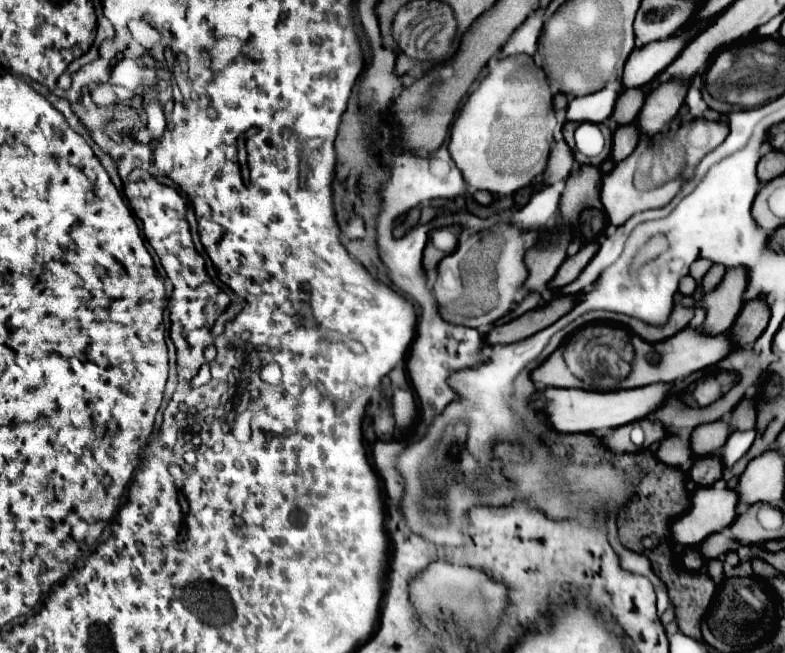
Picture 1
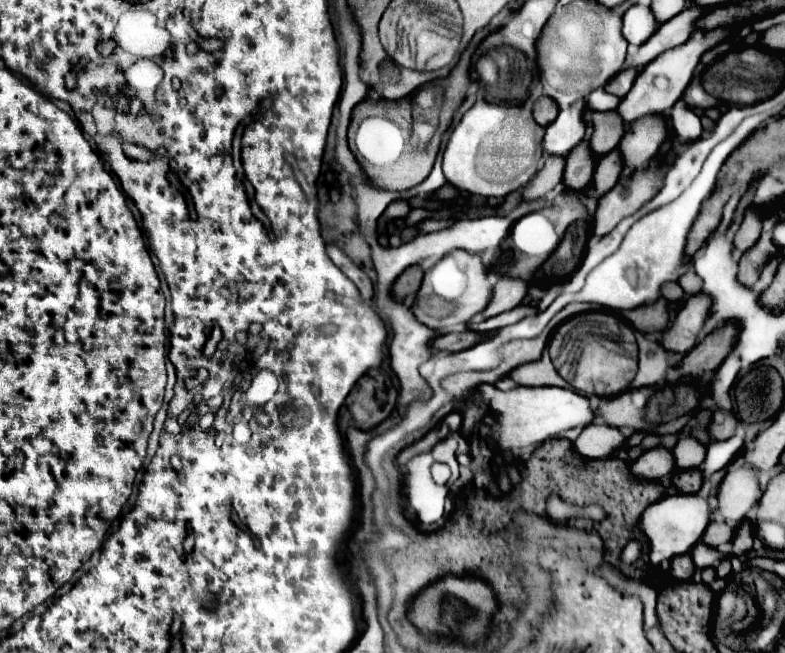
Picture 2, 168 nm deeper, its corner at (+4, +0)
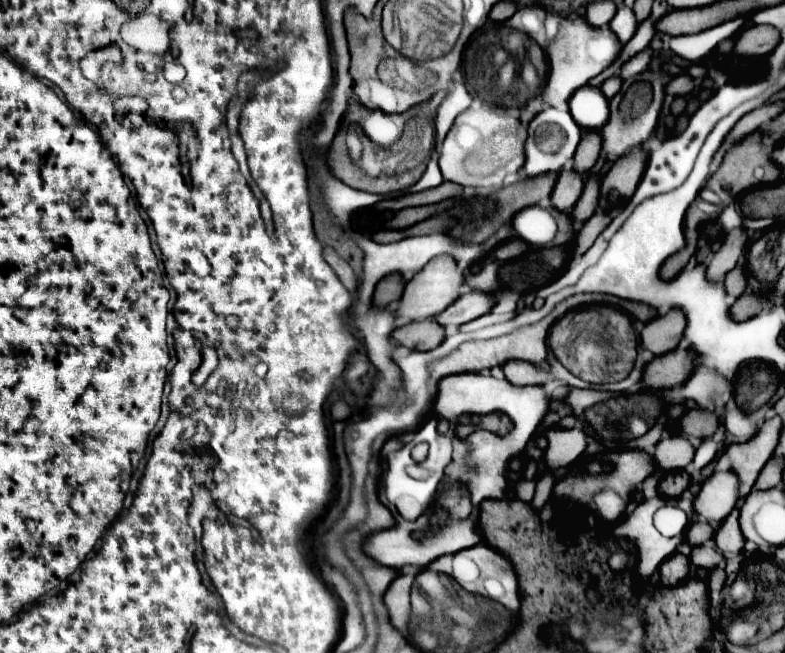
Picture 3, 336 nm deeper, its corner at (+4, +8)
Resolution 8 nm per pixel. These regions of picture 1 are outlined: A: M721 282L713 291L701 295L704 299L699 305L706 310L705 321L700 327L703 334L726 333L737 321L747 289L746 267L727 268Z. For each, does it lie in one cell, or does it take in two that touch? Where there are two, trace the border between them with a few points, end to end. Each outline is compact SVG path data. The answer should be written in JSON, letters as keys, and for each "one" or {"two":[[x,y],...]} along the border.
{"A":"one"}

